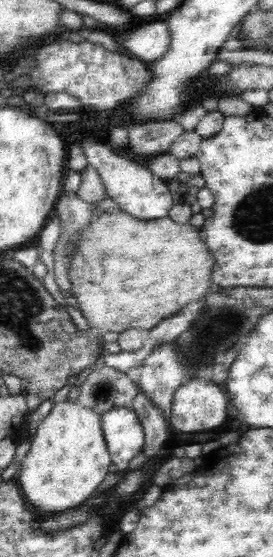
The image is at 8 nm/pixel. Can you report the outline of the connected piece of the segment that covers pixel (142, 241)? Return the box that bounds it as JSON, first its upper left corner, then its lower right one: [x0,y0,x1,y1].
[66,211,212,333]

